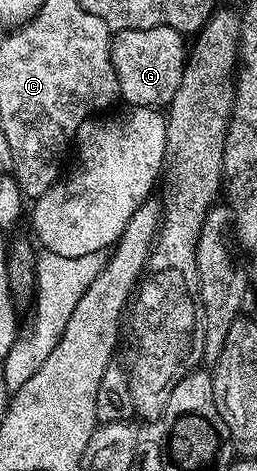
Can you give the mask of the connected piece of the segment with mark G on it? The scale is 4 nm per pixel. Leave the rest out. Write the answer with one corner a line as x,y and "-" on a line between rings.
168,26
121,30
111,39
111,59
117,72
119,98
127,101
124,103
128,107
166,108
170,106
181,84
185,65
185,38
178,30

